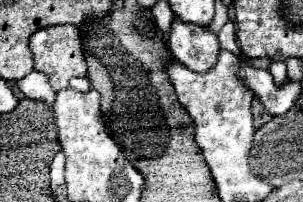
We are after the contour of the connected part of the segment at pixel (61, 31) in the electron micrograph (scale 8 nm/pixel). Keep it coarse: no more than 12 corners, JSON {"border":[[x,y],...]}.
{"border":[[48,26],[30,36],[34,70],[52,88],[86,76],[76,26]]}

